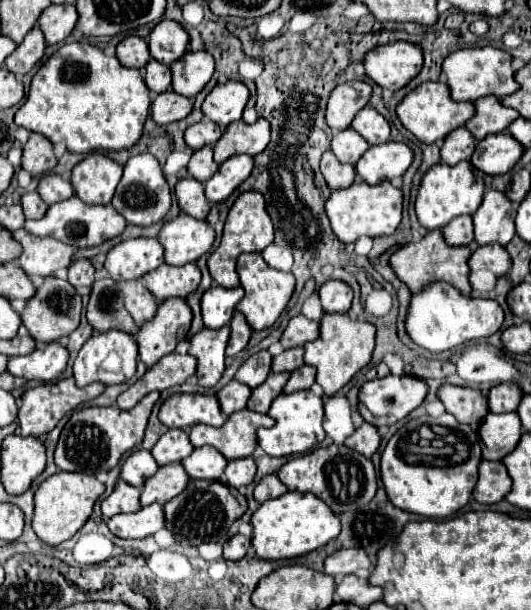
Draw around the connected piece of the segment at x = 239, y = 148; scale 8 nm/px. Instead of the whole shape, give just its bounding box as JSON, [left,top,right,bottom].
[214,117,270,163]

